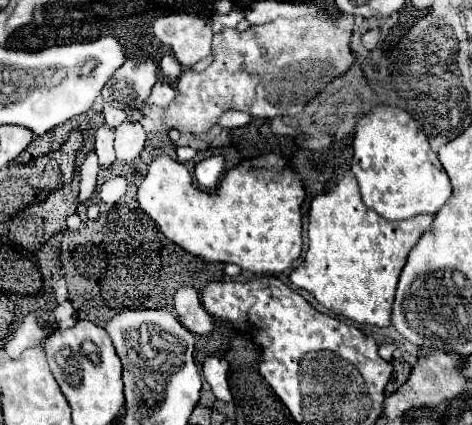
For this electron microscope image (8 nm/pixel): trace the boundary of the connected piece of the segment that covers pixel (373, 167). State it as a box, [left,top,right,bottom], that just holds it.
[351,104,451,220]

